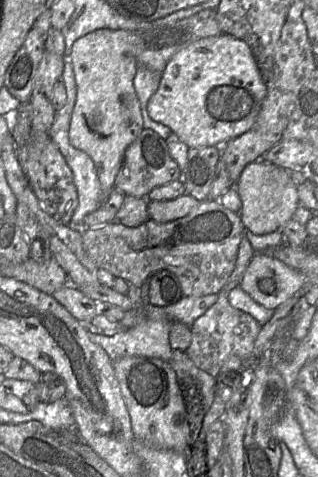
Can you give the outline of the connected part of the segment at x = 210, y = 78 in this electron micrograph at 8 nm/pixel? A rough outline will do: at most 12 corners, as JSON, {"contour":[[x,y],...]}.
{"contour":[[248,44],[172,56],[148,100],[188,148],[254,125],[266,93]]}

